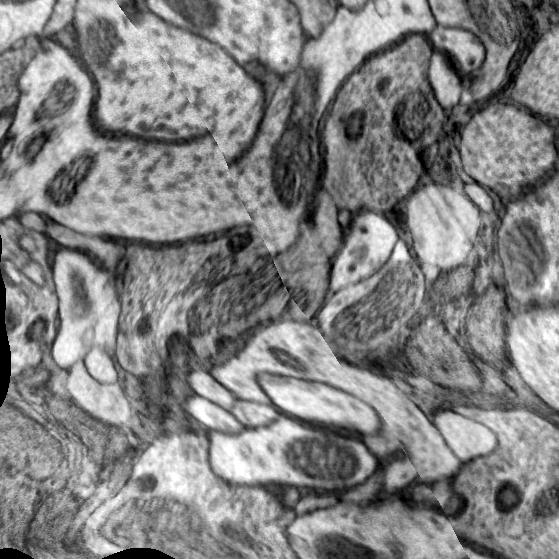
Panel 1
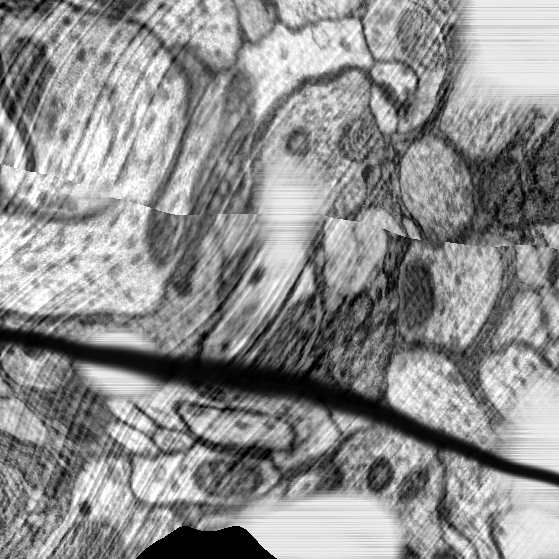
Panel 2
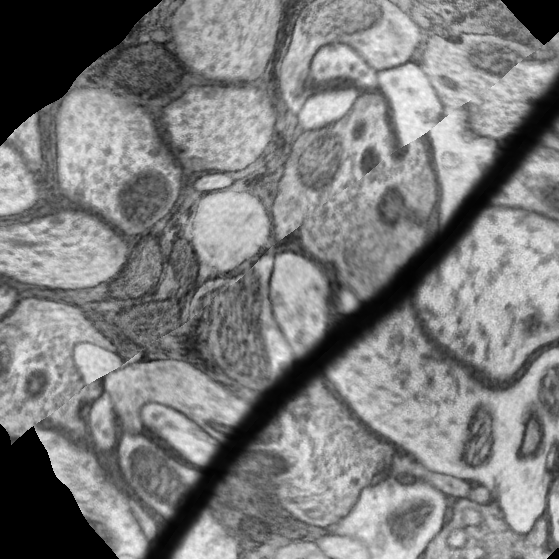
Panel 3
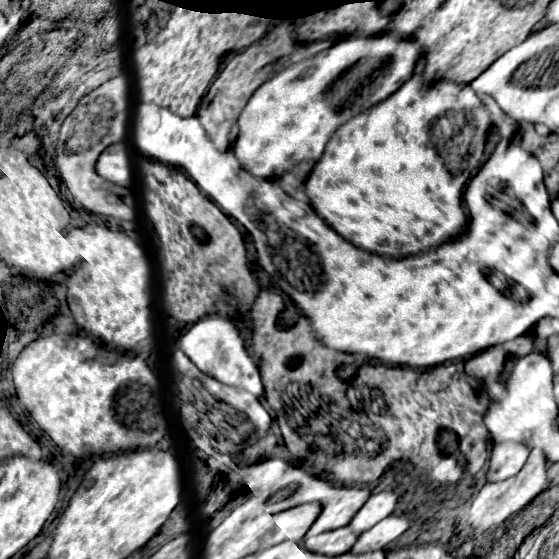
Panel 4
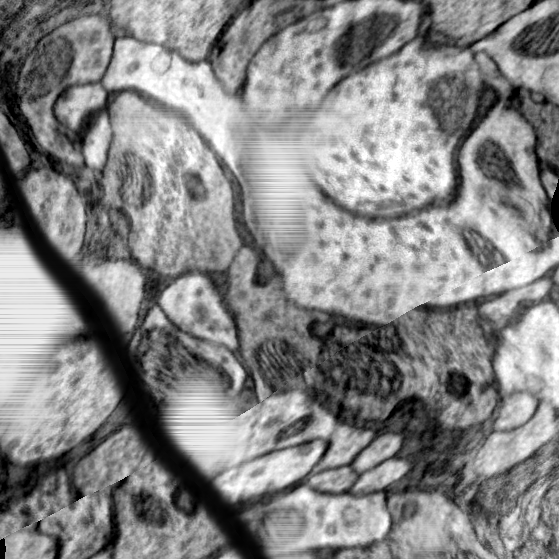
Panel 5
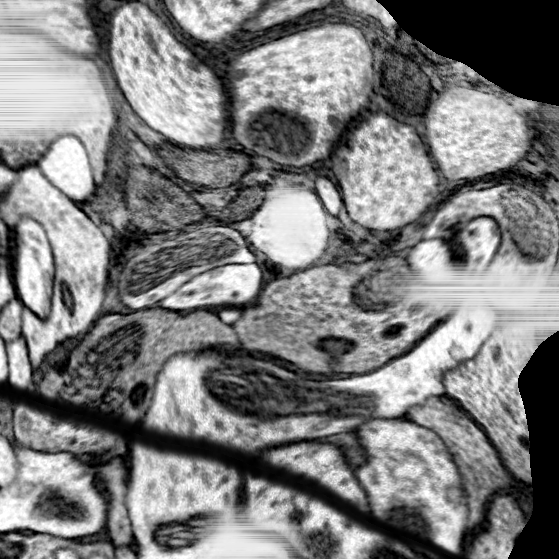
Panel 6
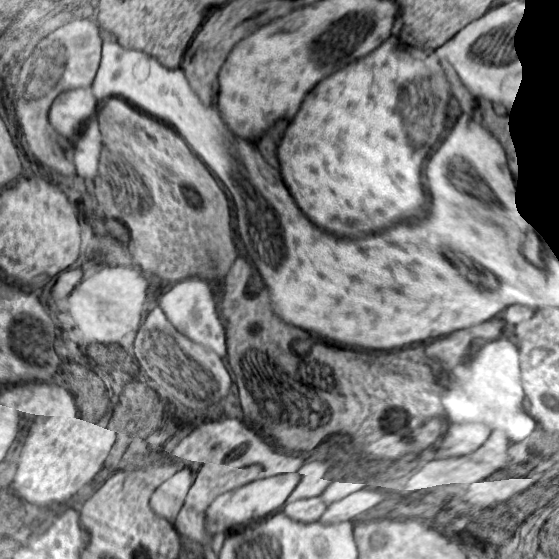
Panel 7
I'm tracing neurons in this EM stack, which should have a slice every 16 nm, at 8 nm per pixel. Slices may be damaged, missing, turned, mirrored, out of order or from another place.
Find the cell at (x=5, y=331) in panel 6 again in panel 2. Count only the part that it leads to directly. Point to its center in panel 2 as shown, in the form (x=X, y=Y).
(x=169, y=441)

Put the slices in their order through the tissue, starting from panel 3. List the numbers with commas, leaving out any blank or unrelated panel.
3, 6, 1, 2, 5, 7, 4

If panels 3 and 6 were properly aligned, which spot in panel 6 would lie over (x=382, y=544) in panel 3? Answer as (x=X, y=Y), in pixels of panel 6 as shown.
(x=22, y=493)

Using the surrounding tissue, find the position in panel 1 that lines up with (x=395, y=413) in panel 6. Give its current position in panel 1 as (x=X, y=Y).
(x=307, y=46)

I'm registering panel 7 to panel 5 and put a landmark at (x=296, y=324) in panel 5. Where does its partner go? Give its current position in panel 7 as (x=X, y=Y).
(x=278, y=339)

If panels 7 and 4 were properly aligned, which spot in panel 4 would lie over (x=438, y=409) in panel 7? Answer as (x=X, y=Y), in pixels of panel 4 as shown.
(x=482, y=429)

